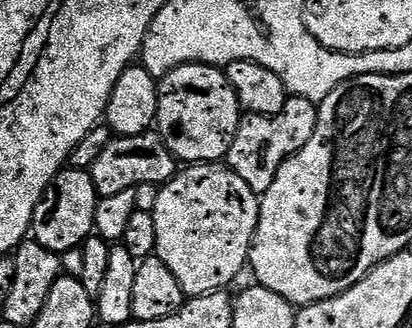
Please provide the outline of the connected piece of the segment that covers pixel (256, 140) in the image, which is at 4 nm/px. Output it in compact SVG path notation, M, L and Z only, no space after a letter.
M290 96L279 115L242 116L241 125L227 154L227 168L235 175L239 175L239 179L243 179L243 183L247 183L247 187L251 187L253 193L264 195L271 187L271 183L275 183L279 167L283 167L285 160L295 156L311 139L317 126L317 110L318 106L314 102Z

